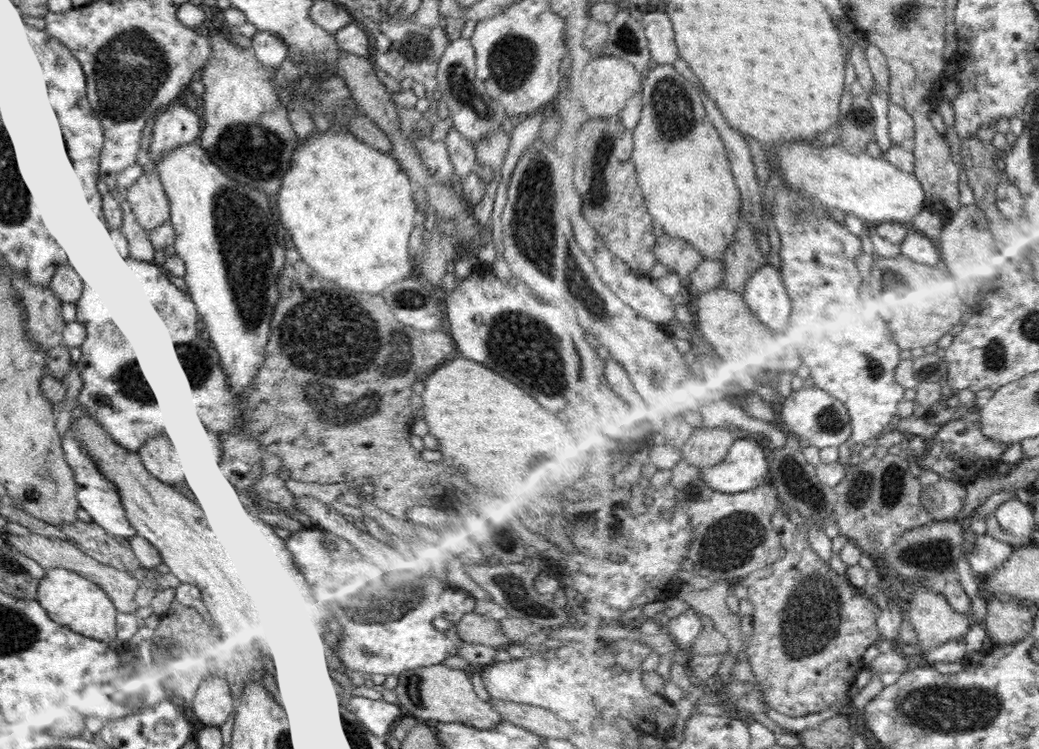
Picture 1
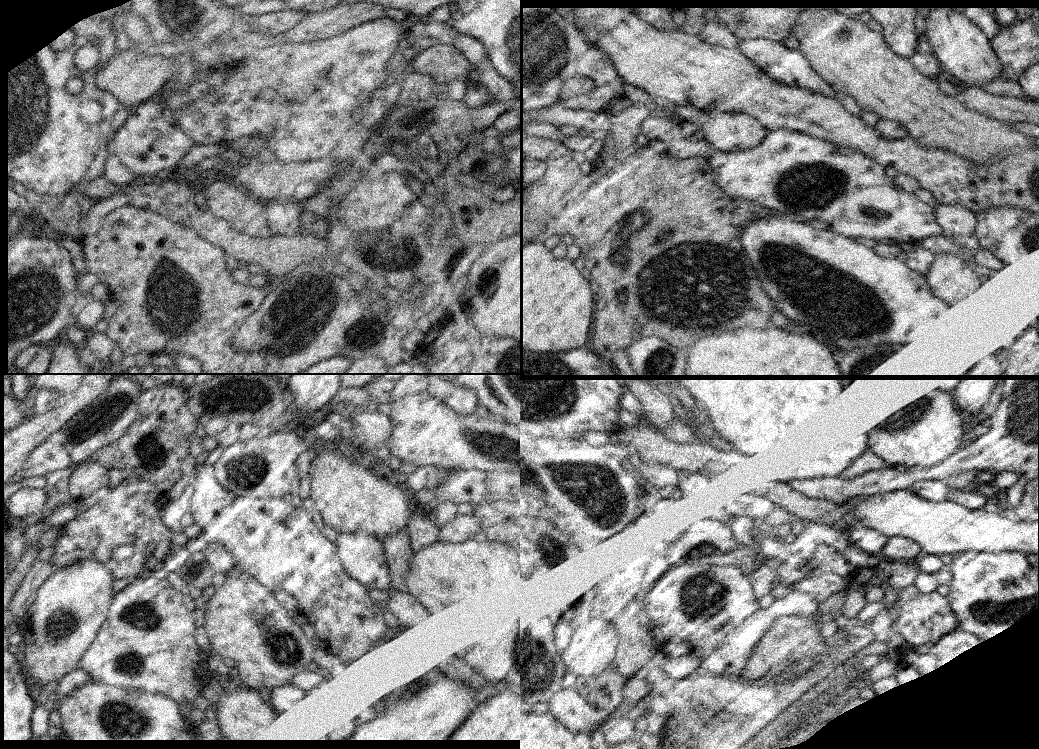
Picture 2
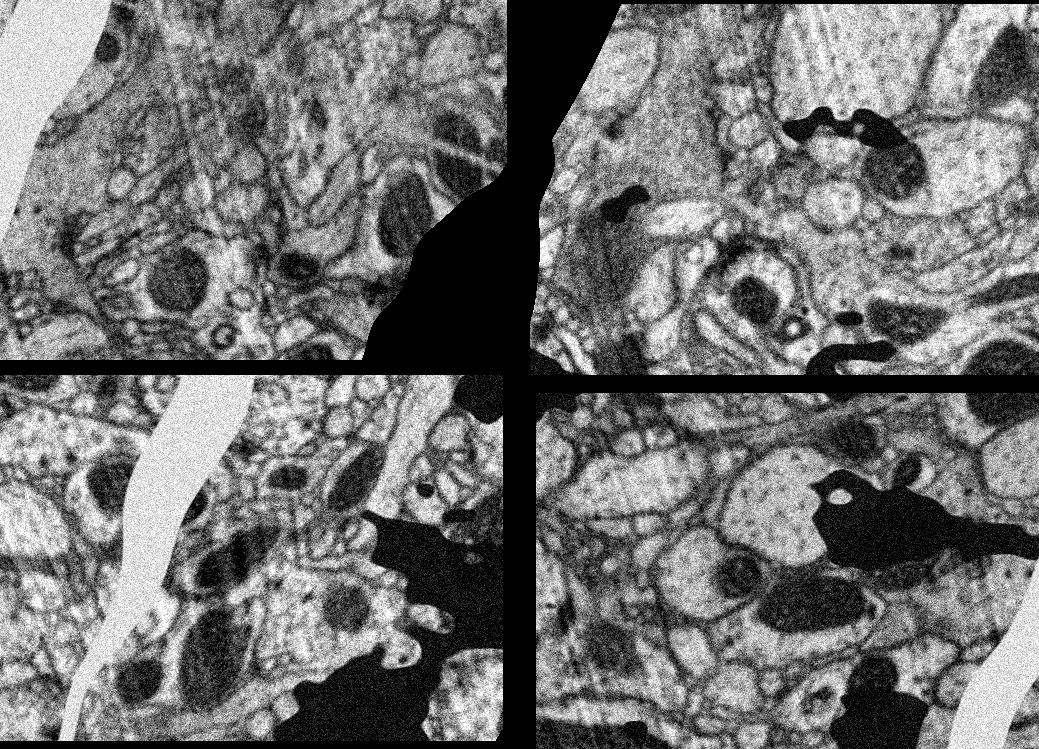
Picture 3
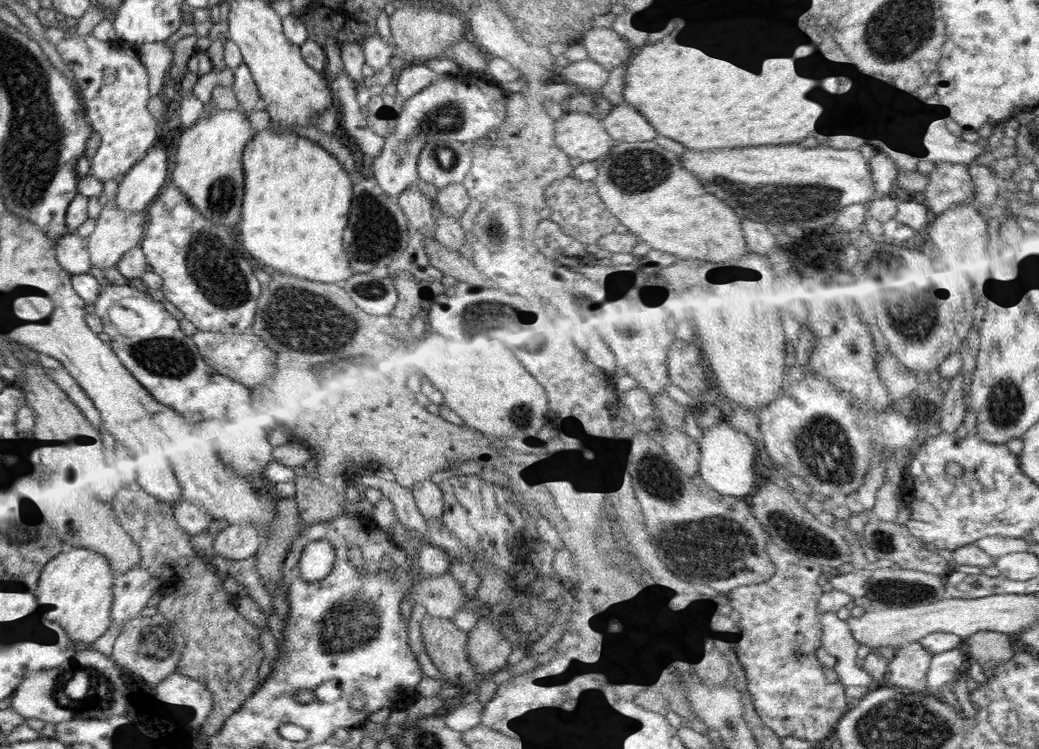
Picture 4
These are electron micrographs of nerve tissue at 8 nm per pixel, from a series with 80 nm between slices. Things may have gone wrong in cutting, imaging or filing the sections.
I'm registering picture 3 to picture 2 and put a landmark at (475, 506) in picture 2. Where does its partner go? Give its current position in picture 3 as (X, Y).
(985, 234)

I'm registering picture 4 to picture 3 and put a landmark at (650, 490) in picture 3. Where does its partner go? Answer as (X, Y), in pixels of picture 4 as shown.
(269, 63)

